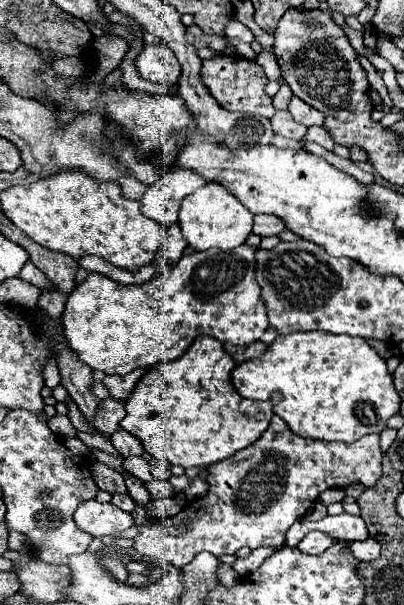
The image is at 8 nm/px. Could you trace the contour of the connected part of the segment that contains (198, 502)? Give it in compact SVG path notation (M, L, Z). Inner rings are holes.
M277 415L271 419L267 431L247 449L239 451L237 455L219 461L209 467L209 491L201 499L193 499L181 513L169 519L149 519L139 525L139 533L133 539L133 549L155 557L163 563L171 563L175 567L185 567L191 559L201 553L209 551L213 555L235 555L241 547L283 547L287 529L299 521L305 513L311 511L319 493L333 489L333 487L349 487L361 483L365 487L373 487L379 481L383 453L379 449L379 435L365 435L357 443L327 443L315 439L303 439L295 435L283 419Z

